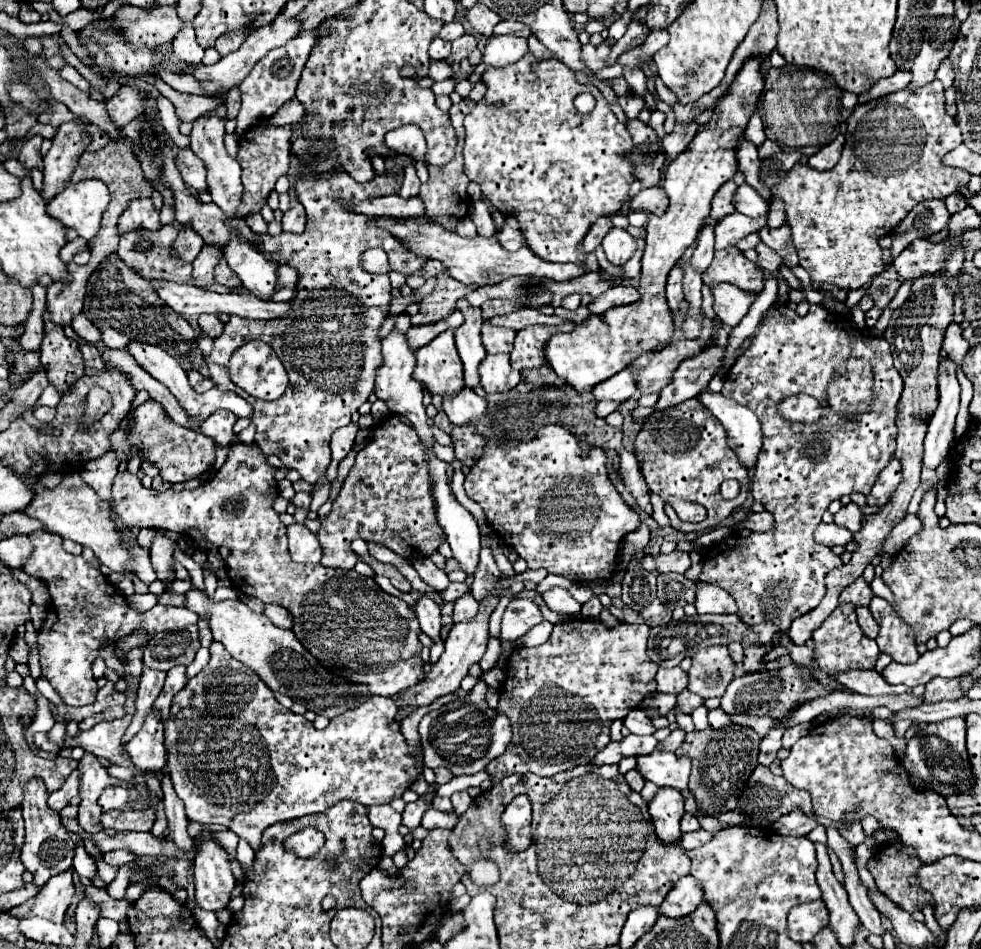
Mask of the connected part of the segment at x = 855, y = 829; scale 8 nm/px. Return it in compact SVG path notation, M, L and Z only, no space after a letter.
M847 824L847 826L839 828L839 832L841 832L841 836L845 836L845 840L849 840L849 844L861 844L865 840L861 824Z

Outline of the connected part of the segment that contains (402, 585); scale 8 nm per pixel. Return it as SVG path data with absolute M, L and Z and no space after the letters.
M375 562L375 564L371 564L371 568L377 572L377 574L381 574L381 576L387 576L389 580L391 580L391 584L395 586L395 588L399 588L401 592L413 592L413 588L411 588L411 582L397 570L397 568L393 568L393 566L385 566L385 564L381 564L381 562Z

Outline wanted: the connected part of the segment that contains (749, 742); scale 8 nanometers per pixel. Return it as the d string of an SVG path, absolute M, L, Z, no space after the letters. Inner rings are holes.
M739 724L727 726L723 730L693 730L685 736L683 744L677 748L677 756L687 756L693 764L691 778L689 778L689 792L693 794L697 802L697 814L699 816L717 816L725 814L737 808L739 796L749 780L749 774L757 766L757 748L759 748L761 736L753 728L745 728ZM723 740L731 740L733 746L717 746L723 744Z

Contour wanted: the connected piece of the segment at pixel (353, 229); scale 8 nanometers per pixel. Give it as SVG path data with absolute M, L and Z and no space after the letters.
M345 172L325 174L321 180L313 180L313 174L303 174L297 178L295 192L307 210L305 234L283 232L279 236L261 236L261 248L265 252L279 252L293 268L301 270L297 296L291 302L293 310L289 316L283 320L259 320L263 326L261 340L275 348L289 372L289 386L281 398L275 402L259 402L253 396L245 396L245 390L229 380L229 356L251 338L249 320L231 316L225 324L225 332L215 338L213 352L207 360L215 386L223 392L235 392L251 404L251 422L257 426L255 442L259 448L265 454L275 454L287 468L297 470L301 478L311 484L325 474L331 462L331 434L337 428L347 426L353 412L367 402L381 364L381 342L377 332L387 316L391 300L389 274L367 274L359 264L359 256L369 248L383 248L389 256L391 270L403 274L419 272L425 264L425 258L411 256L395 236L377 228L377 218L343 210L343 204L349 202L395 194L395 180L395 174L383 174L367 184L359 184Z

